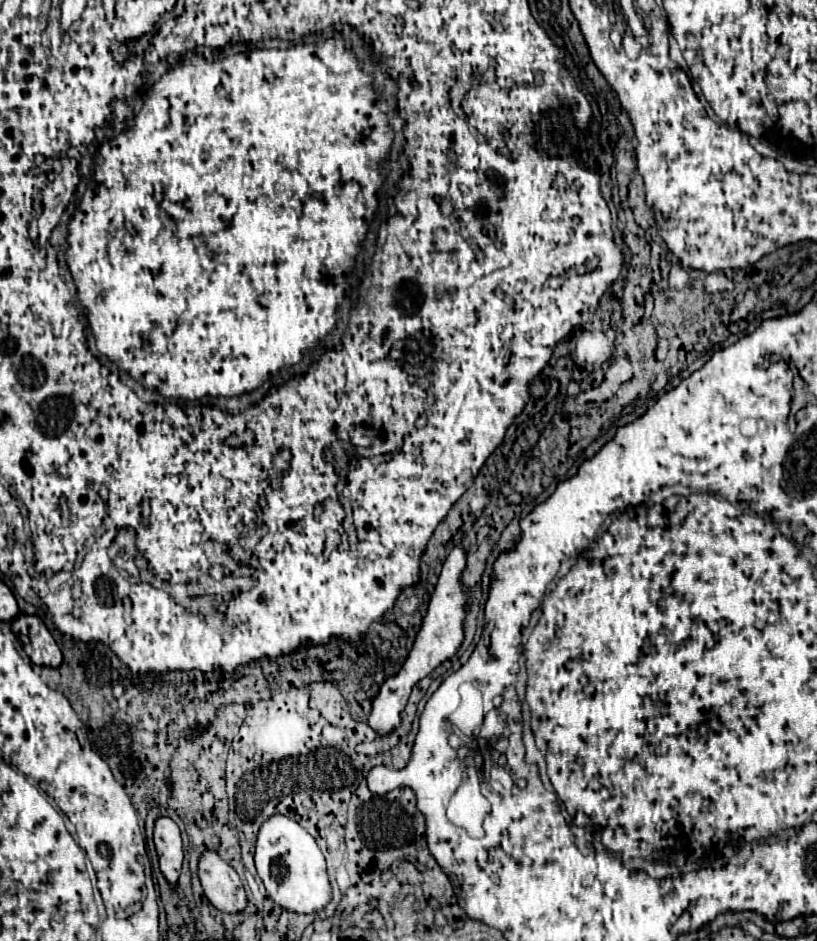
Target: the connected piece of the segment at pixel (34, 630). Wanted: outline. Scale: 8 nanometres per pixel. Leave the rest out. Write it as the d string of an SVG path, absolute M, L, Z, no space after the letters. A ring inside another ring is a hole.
M20 613L12 621L12 633L20 639L26 655L32 659L34 665L40 667L60 667L62 653L46 629L46 625L36 615Z

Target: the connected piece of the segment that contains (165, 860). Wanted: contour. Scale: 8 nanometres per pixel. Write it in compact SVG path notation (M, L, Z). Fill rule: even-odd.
M160 817L154 827L154 845L160 859L160 871L166 877L168 885L178 883L182 869L182 837L178 825L170 817Z

